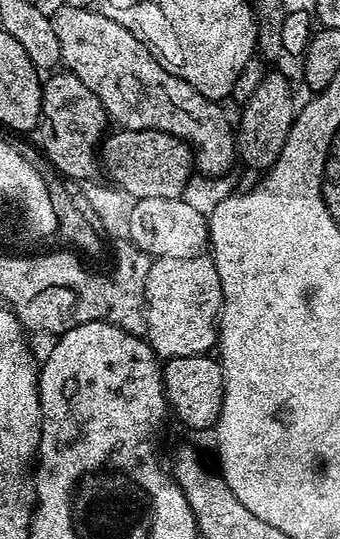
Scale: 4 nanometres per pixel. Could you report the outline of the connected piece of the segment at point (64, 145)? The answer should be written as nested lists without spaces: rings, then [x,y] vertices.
[[[68,70],[47,75],[41,85],[42,112],[38,116],[36,135],[43,154],[64,175],[74,180],[93,181],[93,176],[100,172],[100,145],[108,132],[108,117],[100,98]]]

